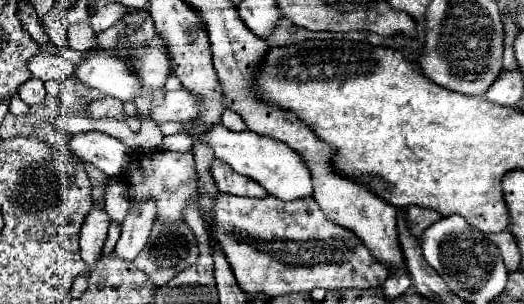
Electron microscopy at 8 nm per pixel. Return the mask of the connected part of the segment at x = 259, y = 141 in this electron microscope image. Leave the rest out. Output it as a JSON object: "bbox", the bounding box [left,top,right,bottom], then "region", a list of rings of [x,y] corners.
{"bbox":[181,120,313,200],"region":[[[185,120],[185,122],[181,122],[181,128],[183,128],[183,132],[187,132],[193,138],[193,142],[209,144],[215,152],[215,158],[229,164],[239,174],[253,178],[267,192],[271,192],[283,200],[311,196],[313,188],[311,188],[309,170],[307,170],[305,162],[299,158],[299,154],[293,152],[291,148],[287,148],[287,144],[283,144],[279,140],[271,140],[269,136],[259,136],[257,132],[251,132],[251,130],[233,132],[233,130],[225,128],[221,122],[207,126],[203,132],[197,132],[195,120]]]}

